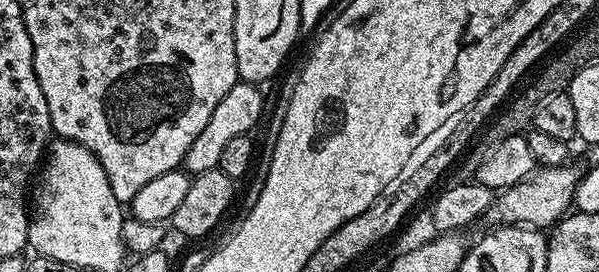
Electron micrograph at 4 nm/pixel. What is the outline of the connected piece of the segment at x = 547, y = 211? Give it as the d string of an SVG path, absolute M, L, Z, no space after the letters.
M572 165L562 167L540 167L532 176L518 185L505 187L495 196L487 218L496 225L527 225L537 229L548 229L569 214L576 198L576 186L580 183L581 172Z

